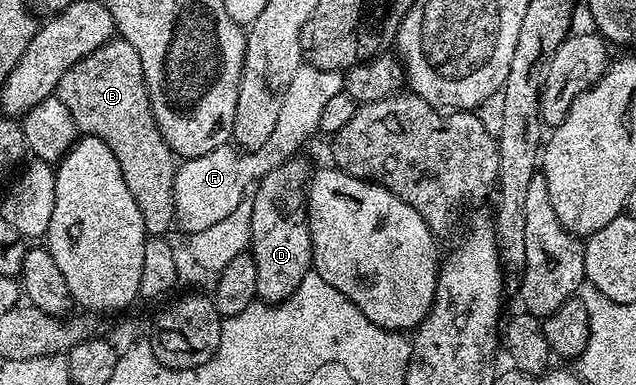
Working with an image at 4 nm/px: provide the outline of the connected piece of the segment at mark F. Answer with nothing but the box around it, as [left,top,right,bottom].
[174,64,343,236]

